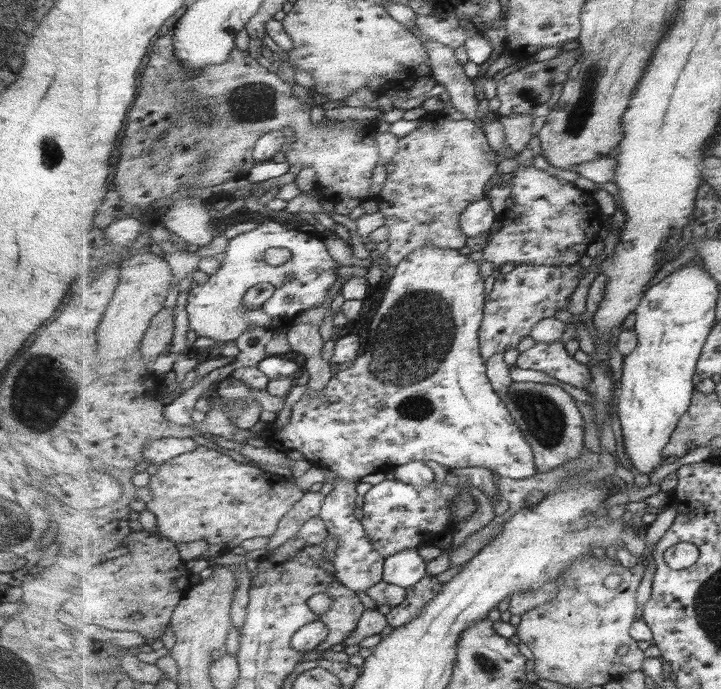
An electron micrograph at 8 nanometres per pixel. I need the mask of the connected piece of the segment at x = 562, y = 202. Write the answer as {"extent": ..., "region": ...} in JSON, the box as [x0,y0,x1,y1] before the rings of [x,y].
{"extent":[480,165,604,270],"region":[[[521,165],[513,173],[514,177],[508,180],[512,186],[509,196],[514,200],[513,208],[504,210],[500,217],[501,228],[489,232],[489,242],[482,250],[480,262],[492,262],[495,270],[507,262],[516,266],[578,263],[603,230],[604,217],[599,214],[594,192],[582,190],[548,169],[541,170],[533,165]]]}

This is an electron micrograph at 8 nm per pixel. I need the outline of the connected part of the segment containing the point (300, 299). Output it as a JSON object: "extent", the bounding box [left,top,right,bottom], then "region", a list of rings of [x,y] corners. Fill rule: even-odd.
{"extent":[187,221,341,342],"region":[[[280,221],[258,224],[254,229],[230,239],[218,271],[210,276],[209,282],[190,289],[187,298],[189,328],[196,337],[229,342],[236,341],[245,325],[251,325],[254,320],[264,322],[273,330],[291,326],[301,312],[325,302],[329,288],[337,282],[338,266],[341,268],[323,235],[303,231],[303,226],[302,230],[301,227],[289,229]],[[269,248],[287,248],[292,257],[282,265],[272,266],[265,260],[265,252]],[[260,281],[274,285],[275,291],[258,312],[246,308],[243,298],[247,290]]]}

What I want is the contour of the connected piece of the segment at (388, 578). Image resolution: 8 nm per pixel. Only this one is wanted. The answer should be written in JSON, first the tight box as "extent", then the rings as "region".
{"extent":[384,549,429,588],"region":[[[407,549],[389,556],[384,563],[384,581],[402,588],[411,588],[429,575],[427,562],[419,549]]]}

